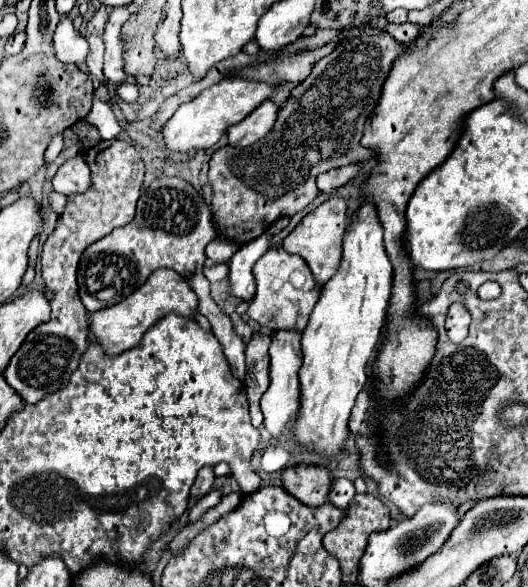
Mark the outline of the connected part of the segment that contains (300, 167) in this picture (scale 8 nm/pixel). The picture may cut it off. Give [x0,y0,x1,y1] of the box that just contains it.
[211,30,405,244]

